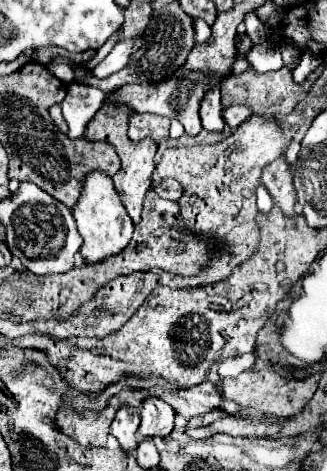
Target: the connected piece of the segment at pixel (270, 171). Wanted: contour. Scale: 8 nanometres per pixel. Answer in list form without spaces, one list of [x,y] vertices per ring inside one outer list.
[[[280,158],[262,170],[262,184],[284,216],[296,216],[296,190],[292,186],[292,170],[286,164],[286,158]]]

